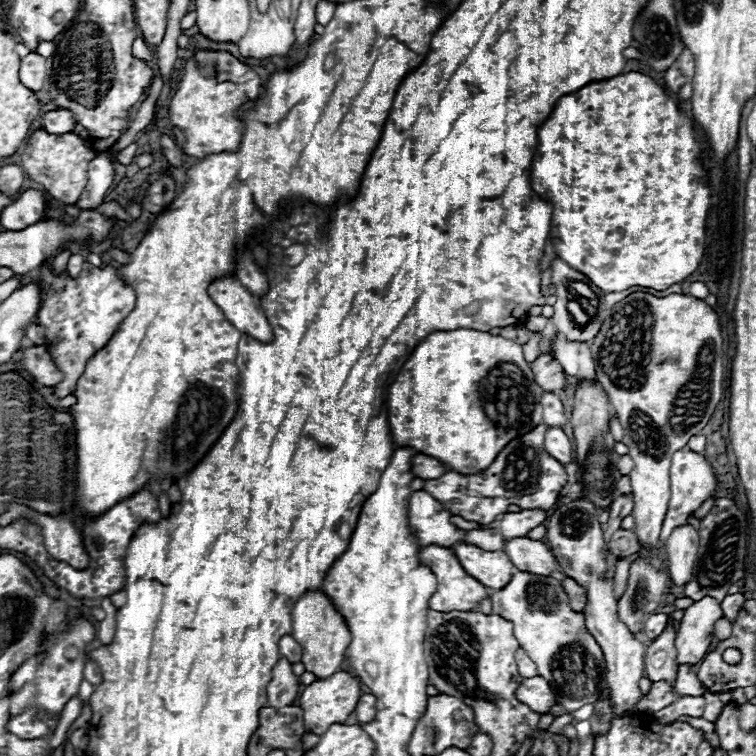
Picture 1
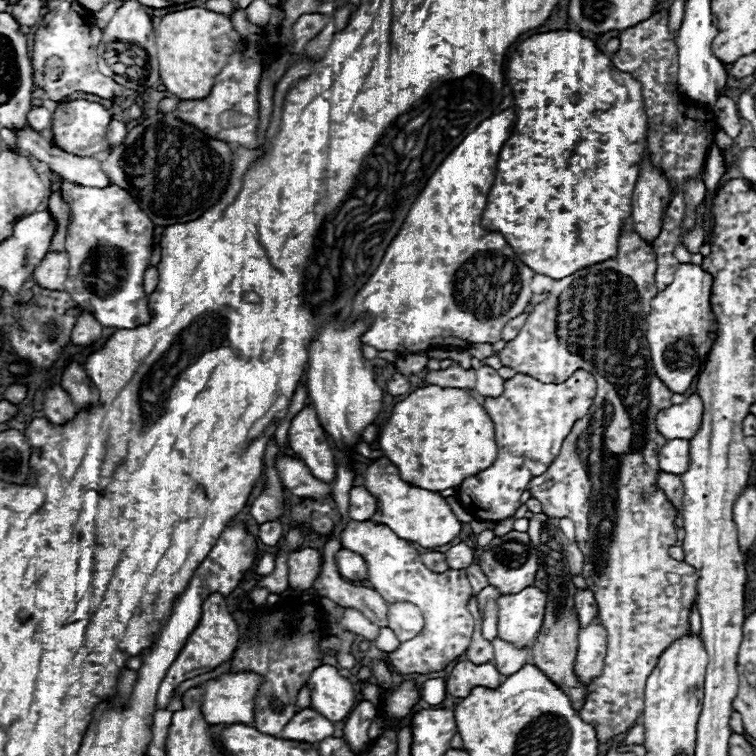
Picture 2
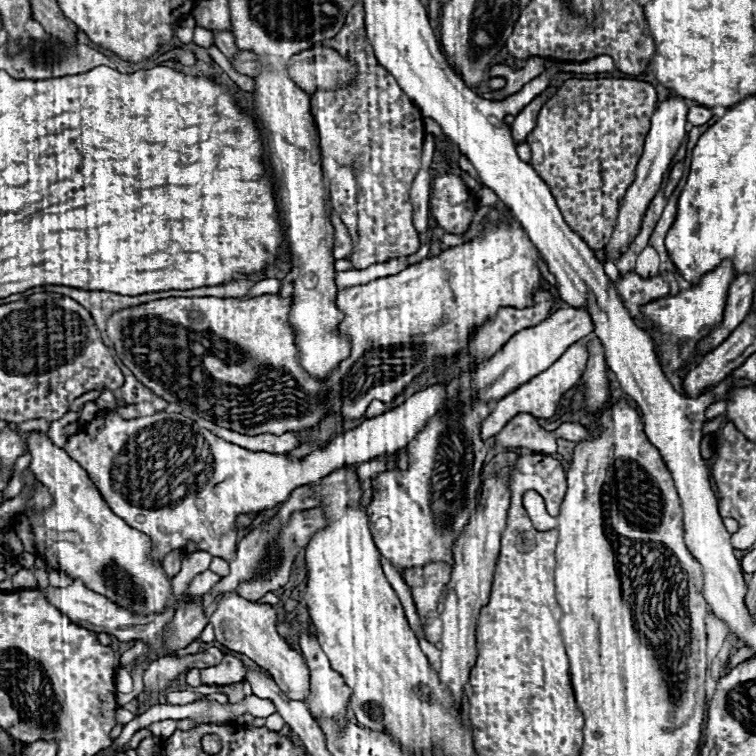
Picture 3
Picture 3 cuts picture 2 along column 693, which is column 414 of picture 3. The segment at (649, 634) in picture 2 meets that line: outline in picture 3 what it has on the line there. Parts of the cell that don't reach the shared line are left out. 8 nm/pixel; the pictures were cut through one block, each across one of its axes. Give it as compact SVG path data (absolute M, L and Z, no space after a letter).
M430 562L424 564L422 568L408 568L402 574L404 582L410 586L416 604L422 636L430 644L436 644L442 638L442 620L438 618L436 602L440 598L442 588L450 580L450 572L452 572L450 564Z

